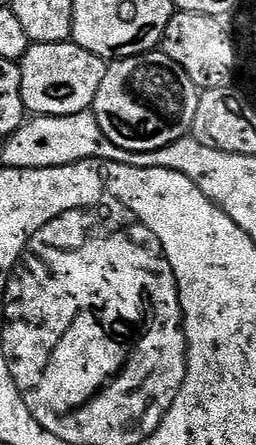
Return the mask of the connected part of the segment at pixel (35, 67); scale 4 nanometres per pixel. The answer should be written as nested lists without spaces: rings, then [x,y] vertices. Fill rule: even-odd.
[[[32,43],[19,60],[22,101],[33,116],[80,114],[91,108],[108,63],[77,43]]]

